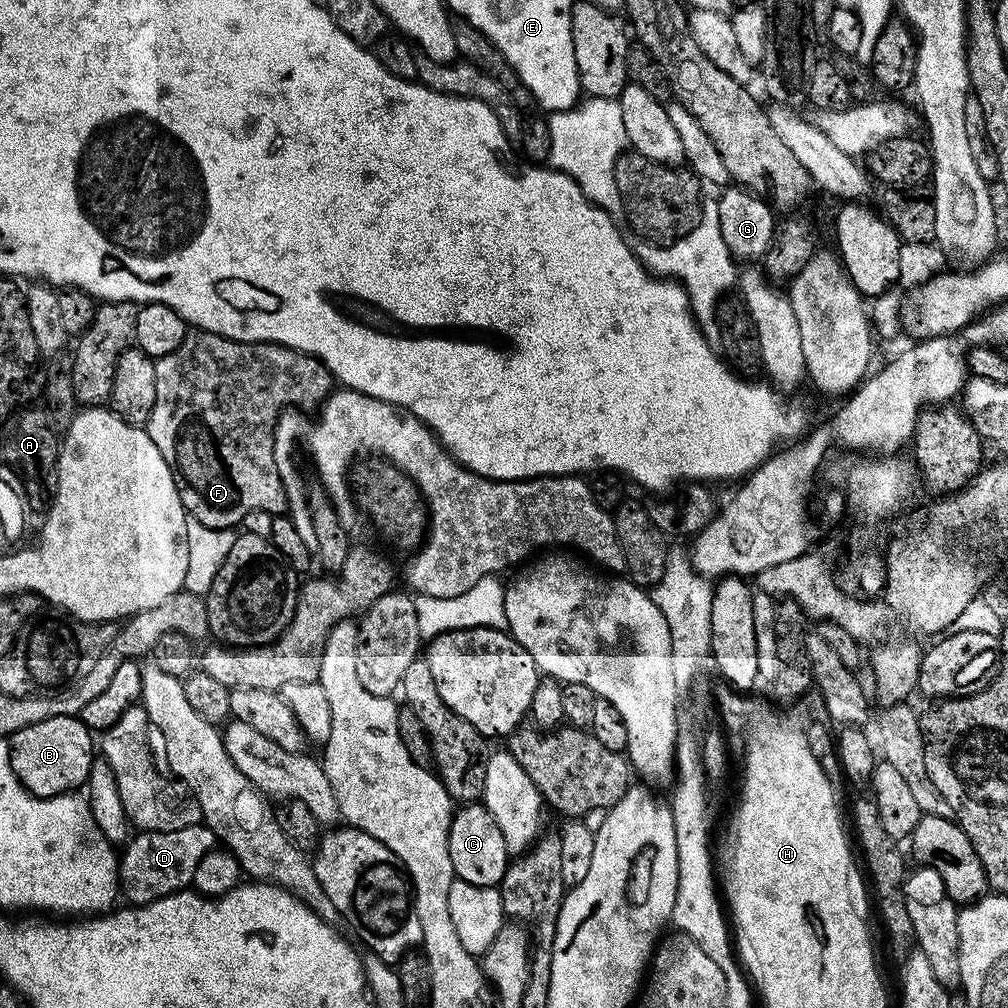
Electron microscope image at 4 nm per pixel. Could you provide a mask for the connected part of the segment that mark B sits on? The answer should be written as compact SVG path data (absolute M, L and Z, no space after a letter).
M79 715L51 716L42 722L34 722L34 726L18 730L8 740L14 774L33 796L62 796L65 792L83 789L88 783L94 759L92 736Z

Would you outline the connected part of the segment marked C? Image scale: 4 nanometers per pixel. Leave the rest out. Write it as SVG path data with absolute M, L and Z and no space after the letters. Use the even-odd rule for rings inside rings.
M468 802L455 809L448 835L450 862L456 871L456 879L465 880L474 886L497 887L504 880L510 863L510 853L494 814L483 803Z

